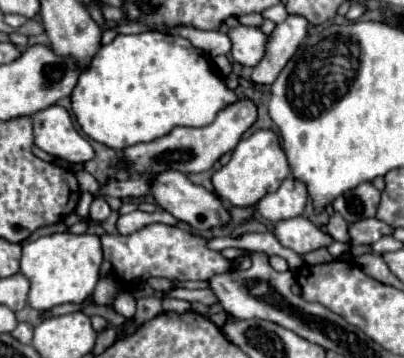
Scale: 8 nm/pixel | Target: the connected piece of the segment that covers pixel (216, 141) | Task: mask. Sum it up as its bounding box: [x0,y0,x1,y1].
[123,97,257,175]

